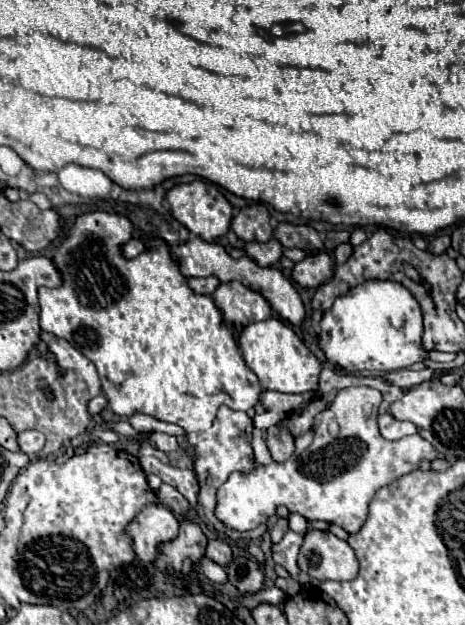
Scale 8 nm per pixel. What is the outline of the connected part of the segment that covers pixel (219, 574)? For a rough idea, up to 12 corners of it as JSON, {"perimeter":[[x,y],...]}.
{"perimeter":[[201,561],[201,569],[211,581],[225,583],[227,573],[221,565]]}

